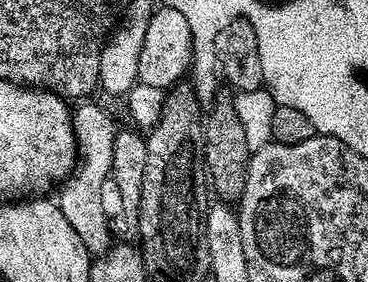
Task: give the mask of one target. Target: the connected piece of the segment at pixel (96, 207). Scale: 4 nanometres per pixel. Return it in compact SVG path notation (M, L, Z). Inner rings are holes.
M82 102L79 108L75 107L72 112L74 121L74 137L78 140L78 150L80 153L80 163L75 167L74 171L66 177L62 188L56 195L56 203L58 208L64 214L64 218L68 218L68 223L72 226L72 230L76 230L76 234L80 234L80 242L84 242L84 246L92 254L101 254L112 247L112 239L110 240L110 220L106 217L106 204L102 201L102 183L107 183L108 177L112 173L112 160L114 154L114 134L116 125L114 120L101 108L98 104L86 104L90 102Z

